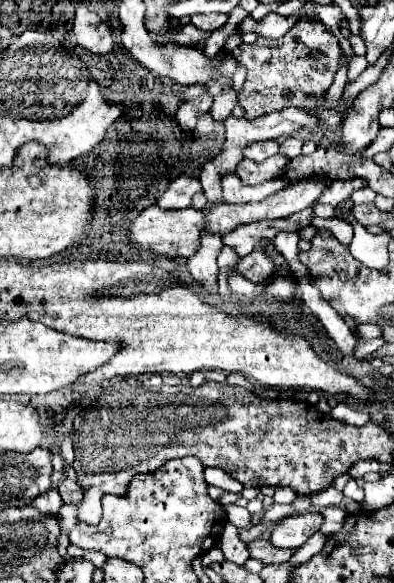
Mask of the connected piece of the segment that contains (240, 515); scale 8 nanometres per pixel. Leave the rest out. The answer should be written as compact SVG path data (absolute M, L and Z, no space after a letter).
M226 505L226 517L228 517L228 523L232 523L234 527L238 529L244 529L244 527L250 527L250 513L248 509L240 507L240 505Z

